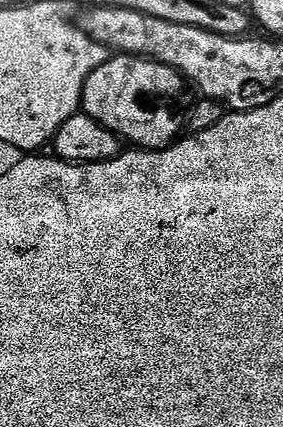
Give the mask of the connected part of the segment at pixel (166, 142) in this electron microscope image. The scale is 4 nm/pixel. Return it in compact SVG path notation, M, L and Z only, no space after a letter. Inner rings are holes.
M115 54L107 59L89 78L83 87L83 102L81 112L91 119L95 119L101 126L107 128L120 141L134 146L139 150L158 150L169 148L180 139L179 116L170 112L163 104L146 104L146 100L175 100L183 92L185 85L184 76L177 70L165 66L156 60L147 60L144 56L128 56L126 54Z

